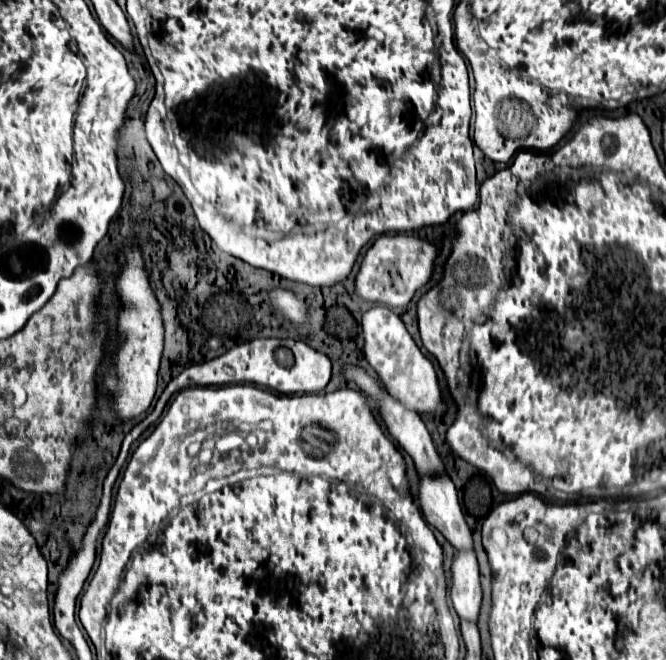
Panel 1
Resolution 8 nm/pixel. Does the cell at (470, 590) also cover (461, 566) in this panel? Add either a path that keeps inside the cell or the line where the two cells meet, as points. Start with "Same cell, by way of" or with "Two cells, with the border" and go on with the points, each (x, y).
Same cell, by way of (471, 586)

